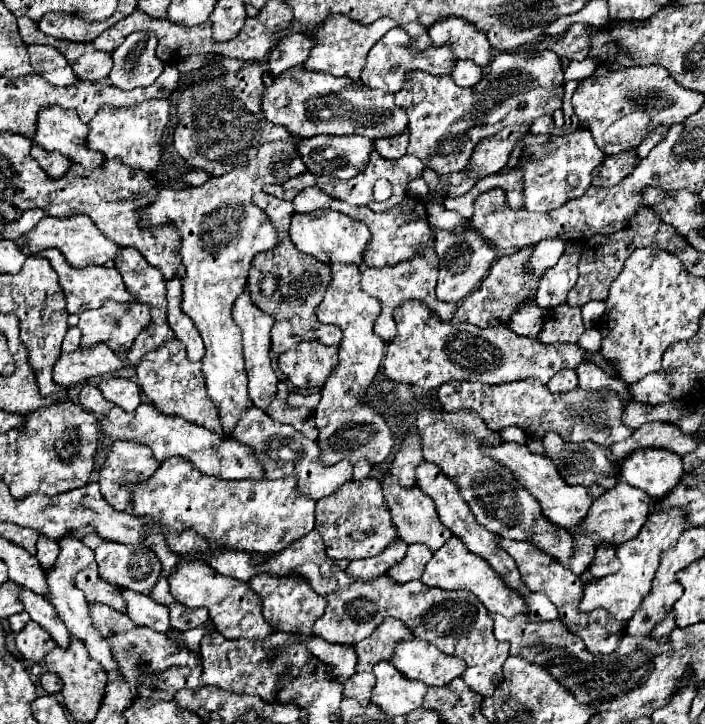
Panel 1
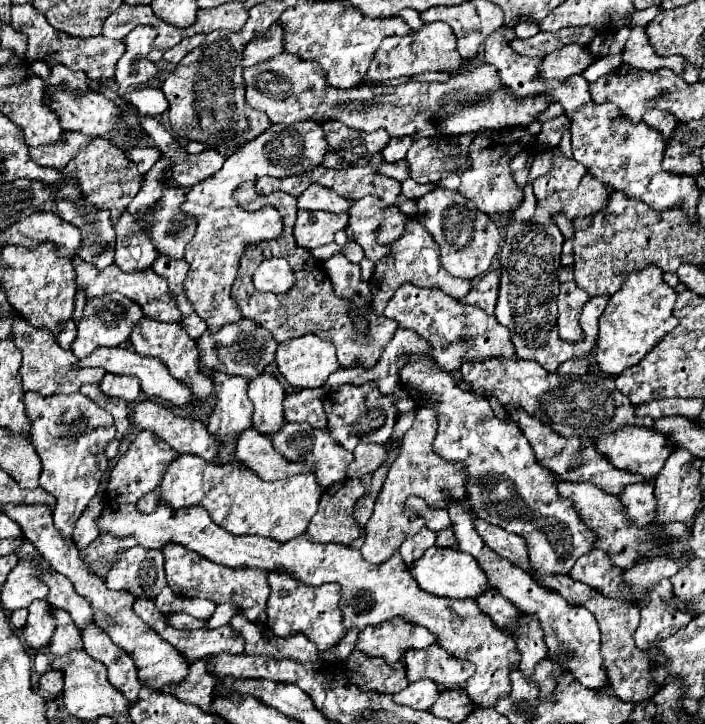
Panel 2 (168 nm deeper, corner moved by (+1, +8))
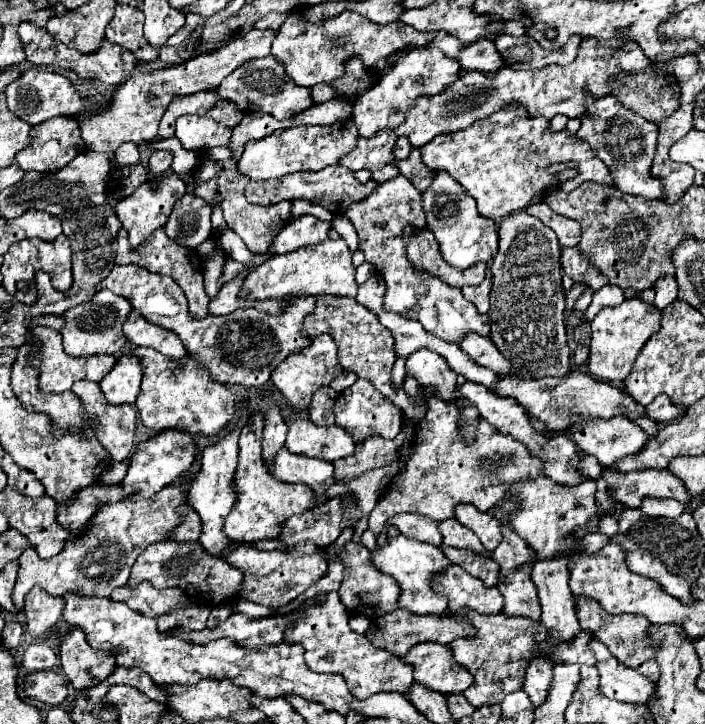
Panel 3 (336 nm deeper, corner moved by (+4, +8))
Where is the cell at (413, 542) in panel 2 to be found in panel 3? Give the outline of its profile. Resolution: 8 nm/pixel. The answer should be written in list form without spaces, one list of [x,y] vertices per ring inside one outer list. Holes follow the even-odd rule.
[[[394,516],[388,520],[386,526],[396,526],[406,538],[418,540],[418,542],[428,542],[434,546],[440,546],[440,532],[438,532],[438,522],[432,520],[422,520],[422,516]]]

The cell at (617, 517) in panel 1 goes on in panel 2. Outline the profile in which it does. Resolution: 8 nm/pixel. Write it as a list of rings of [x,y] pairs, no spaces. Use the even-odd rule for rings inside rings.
[[[631,484],[621,492],[619,500],[623,502],[625,512],[635,526],[653,522],[653,512],[657,512],[657,500],[653,500],[653,484]]]

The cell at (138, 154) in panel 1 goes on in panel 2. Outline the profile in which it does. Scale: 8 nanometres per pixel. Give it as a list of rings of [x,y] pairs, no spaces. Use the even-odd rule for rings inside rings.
[[[33,62],[31,70],[35,72],[35,76],[39,76],[43,80],[45,104],[49,104],[49,108],[53,108],[63,130],[79,130],[89,136],[105,136],[107,132],[111,132],[111,128],[115,128],[121,122],[121,114],[117,112],[117,106],[109,98],[105,98],[103,94],[97,94],[91,90],[73,92],[69,88],[65,90],[65,88],[57,88],[57,86],[49,84],[49,66],[45,62]]]

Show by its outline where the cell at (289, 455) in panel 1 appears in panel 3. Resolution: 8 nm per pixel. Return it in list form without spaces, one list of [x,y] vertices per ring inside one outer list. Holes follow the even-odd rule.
[[[296,420],[290,424],[286,448],[292,454],[334,462],[354,452],[354,440],[350,440],[350,434],[346,434],[344,428],[316,426],[310,420]]]

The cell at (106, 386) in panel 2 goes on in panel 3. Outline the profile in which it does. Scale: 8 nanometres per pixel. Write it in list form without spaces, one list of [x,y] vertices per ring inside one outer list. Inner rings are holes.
[[[122,354],[112,372],[100,382],[100,388],[110,404],[134,404],[140,392],[140,380],[142,366],[138,364],[138,358]]]

